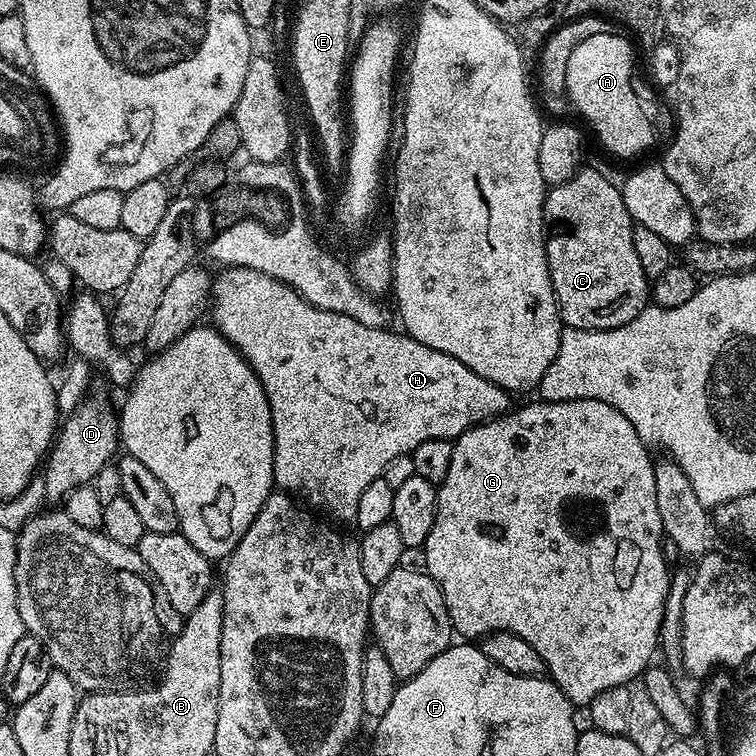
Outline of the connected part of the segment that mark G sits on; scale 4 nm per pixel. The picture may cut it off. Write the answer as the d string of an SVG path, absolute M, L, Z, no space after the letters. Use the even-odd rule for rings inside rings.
M540 398L537 401L537 404L522 405L517 412L509 410L502 416L485 420L483 424L476 424L473 428L467 428L461 436L456 437L452 446L450 470L446 474L446 478L438 485L436 493L436 517L434 518L434 526L430 530L430 534L423 546L425 554L423 567L426 569L428 575L436 581L438 587L440 587L440 593L446 602L446 610L450 614L452 626L457 637L483 638L491 632L508 631L510 634L518 635L519 638L524 638L526 642L530 642L530 646L534 646L534 650L538 650L538 654L542 654L542 662L544 663L547 675L560 687L562 694L566 694L566 698L572 705L586 706L595 696L602 694L602 690L623 688L631 685L630 682L635 676L636 679L643 677L644 669L653 663L652 655L657 655L658 652L660 628L664 624L664 607L666 606L666 598L668 597L670 571L668 572L668 564L664 561L664 548L660 545L662 542L665 543L666 537L664 527L662 526L662 518L658 514L658 494L654 490L656 464L654 460L648 457L648 452L650 452L649 445L645 444L642 438L638 438L634 426L621 412L614 410L614 406L610 406L601 400L545 400Z

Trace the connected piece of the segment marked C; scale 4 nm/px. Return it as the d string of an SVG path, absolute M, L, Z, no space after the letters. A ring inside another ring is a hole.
M588 166L581 167L566 182L547 189L544 218L550 225L550 235L546 240L548 269L561 321L569 328L595 332L608 332L612 328L626 326L626 322L633 320L649 303L650 281L634 250L634 223L627 212L621 189L616 184L612 185L602 173Z

